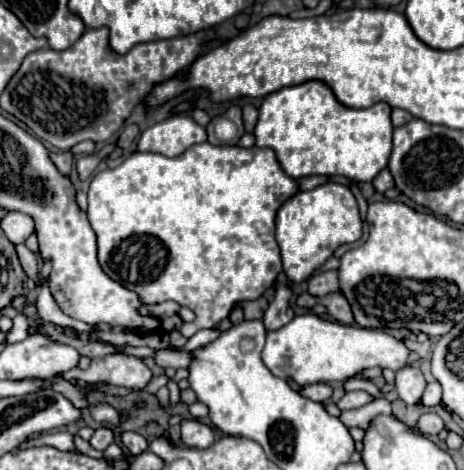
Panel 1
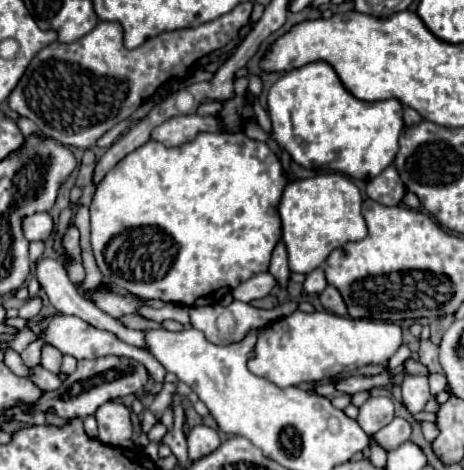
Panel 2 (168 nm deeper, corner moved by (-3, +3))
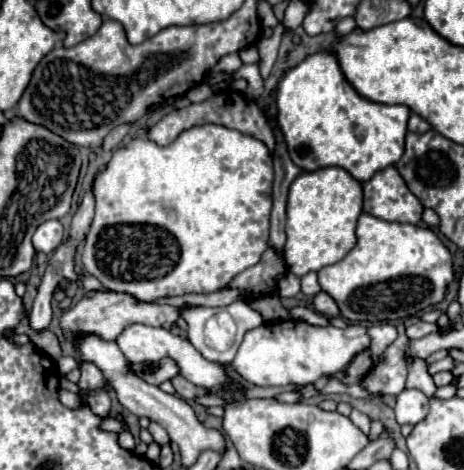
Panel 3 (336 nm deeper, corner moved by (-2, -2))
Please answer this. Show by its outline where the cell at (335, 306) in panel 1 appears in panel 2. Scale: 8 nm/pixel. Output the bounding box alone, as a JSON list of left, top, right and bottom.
[319,286,347,316]

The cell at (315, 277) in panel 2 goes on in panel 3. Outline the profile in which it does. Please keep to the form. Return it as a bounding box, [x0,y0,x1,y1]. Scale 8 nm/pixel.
[300,273,320,297]

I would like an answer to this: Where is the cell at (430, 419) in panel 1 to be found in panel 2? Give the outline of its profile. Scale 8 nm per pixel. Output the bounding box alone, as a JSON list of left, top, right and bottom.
[371,418,411,452]

